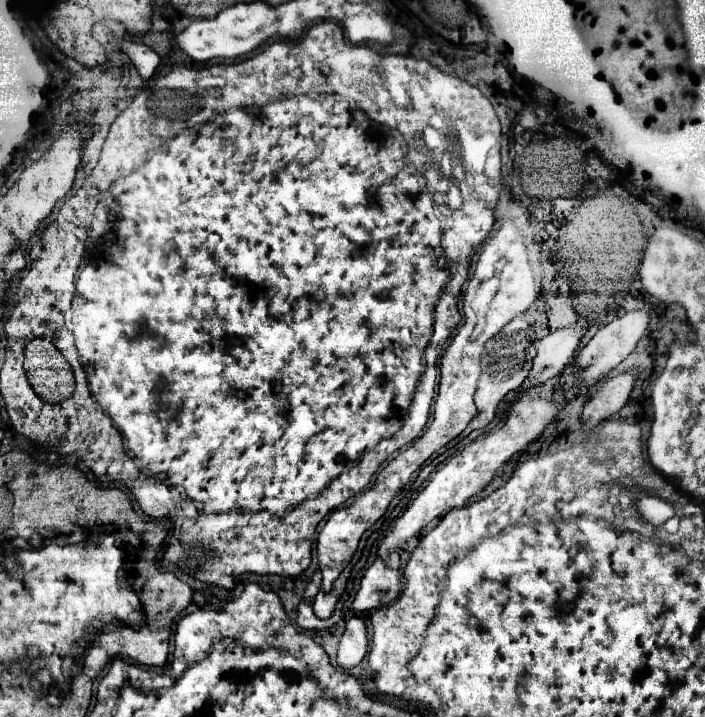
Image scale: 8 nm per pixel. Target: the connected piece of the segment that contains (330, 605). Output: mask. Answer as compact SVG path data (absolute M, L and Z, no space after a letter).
M332 589L330 593L318 593L314 597L314 613L320 617L320 619L328 619L332 613L334 613L334 607L340 599L340 593L336 589Z

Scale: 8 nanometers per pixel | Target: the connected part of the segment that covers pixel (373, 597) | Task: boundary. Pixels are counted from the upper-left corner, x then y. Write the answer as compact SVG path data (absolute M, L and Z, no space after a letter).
M392 553L388 563L378 557L362 577L360 589L354 597L354 611L364 613L388 605L400 595L400 589L400 557Z

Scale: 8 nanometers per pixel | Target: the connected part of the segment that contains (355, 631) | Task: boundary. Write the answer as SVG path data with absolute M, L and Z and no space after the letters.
M352 617L346 623L346 631L340 639L338 647L338 665L344 669L356 667L368 649L368 637L366 637L366 625L362 617Z

